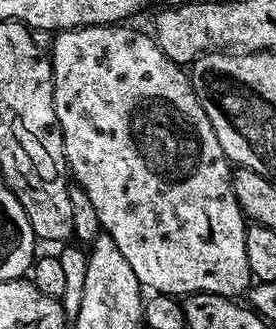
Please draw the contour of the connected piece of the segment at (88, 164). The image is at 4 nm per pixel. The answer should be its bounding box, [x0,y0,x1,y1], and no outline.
[48,24,252,299]

